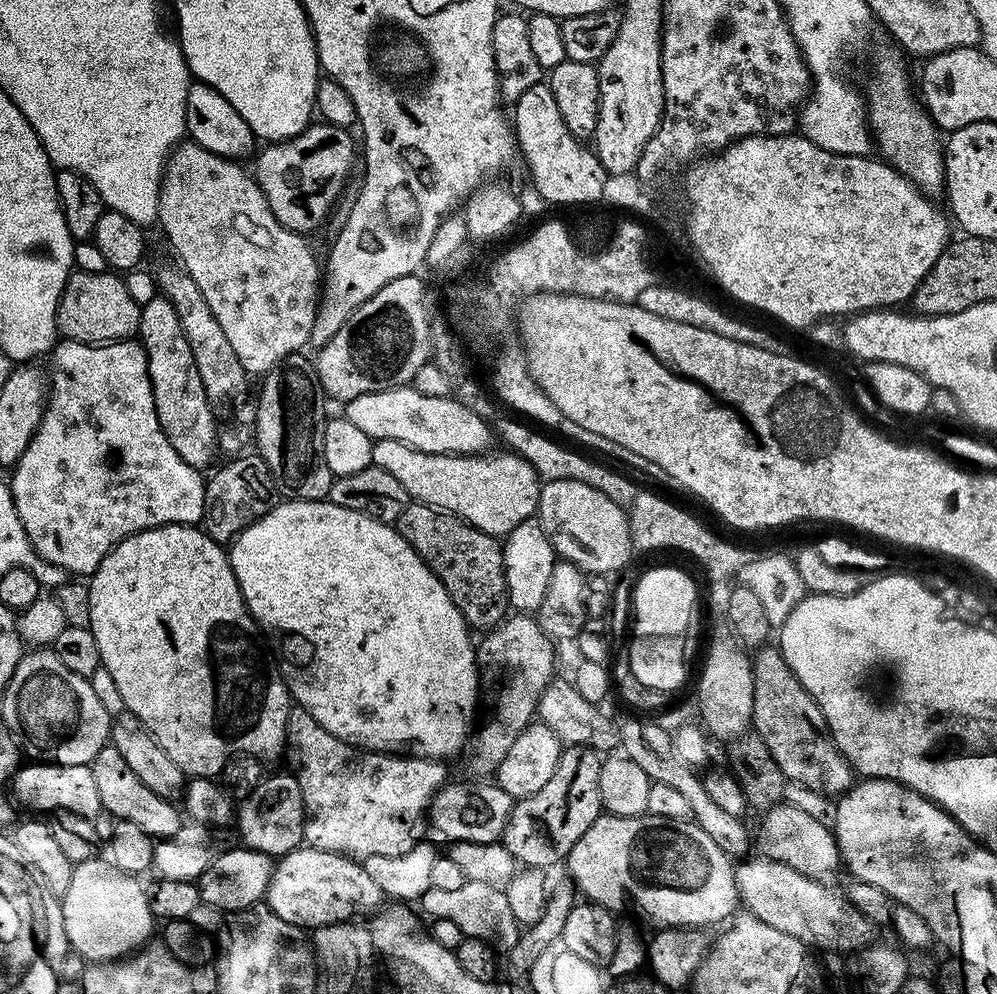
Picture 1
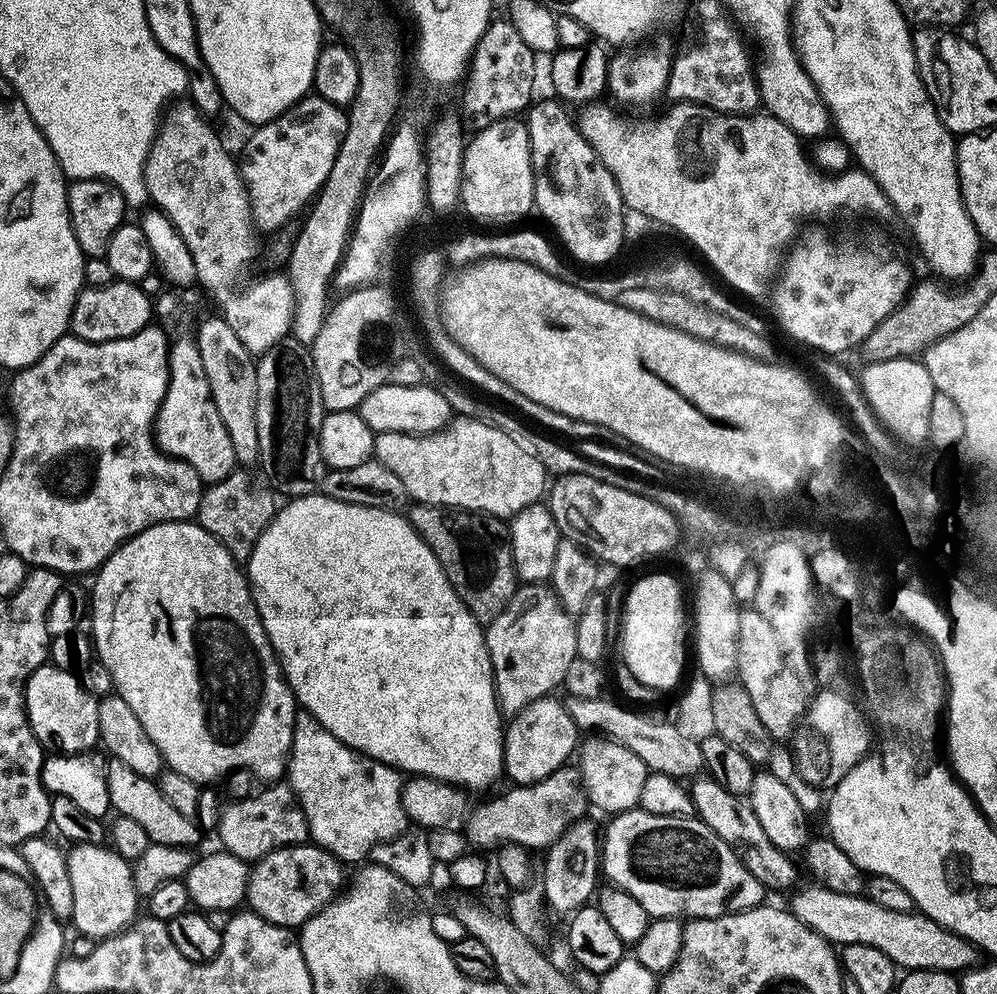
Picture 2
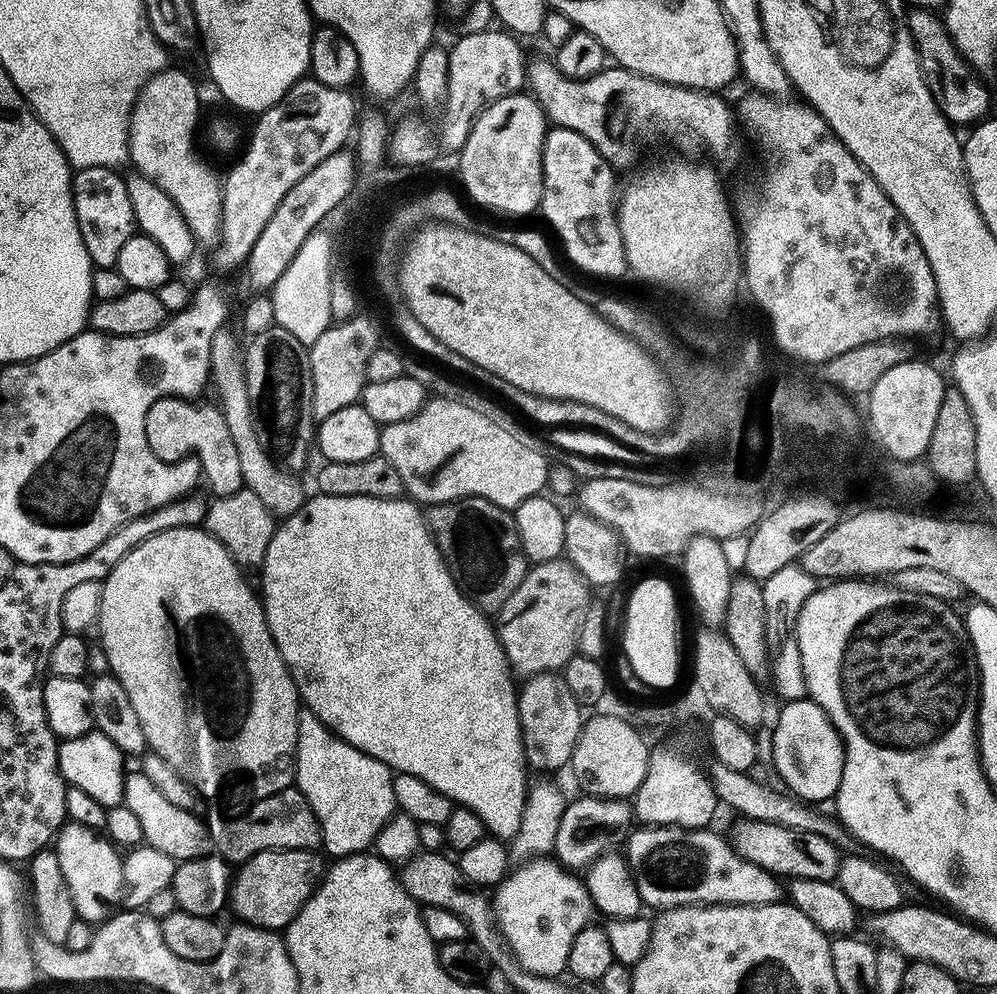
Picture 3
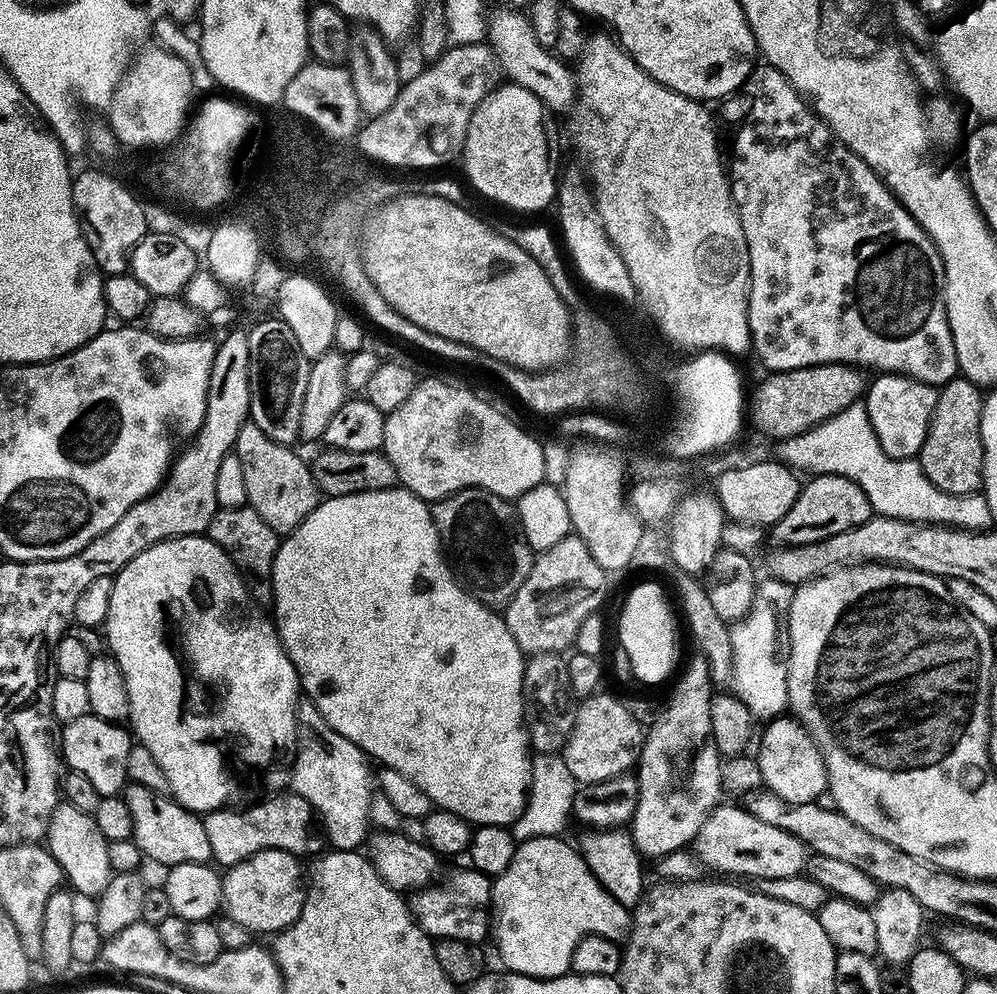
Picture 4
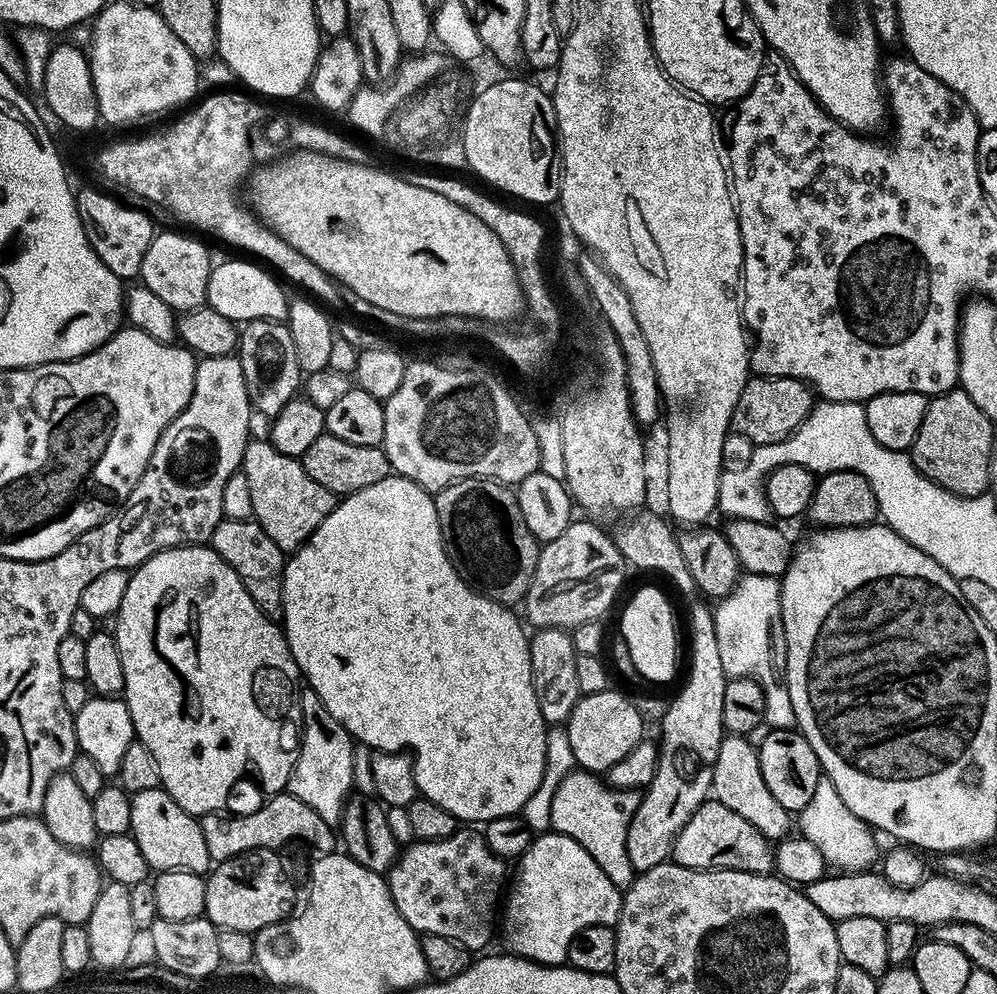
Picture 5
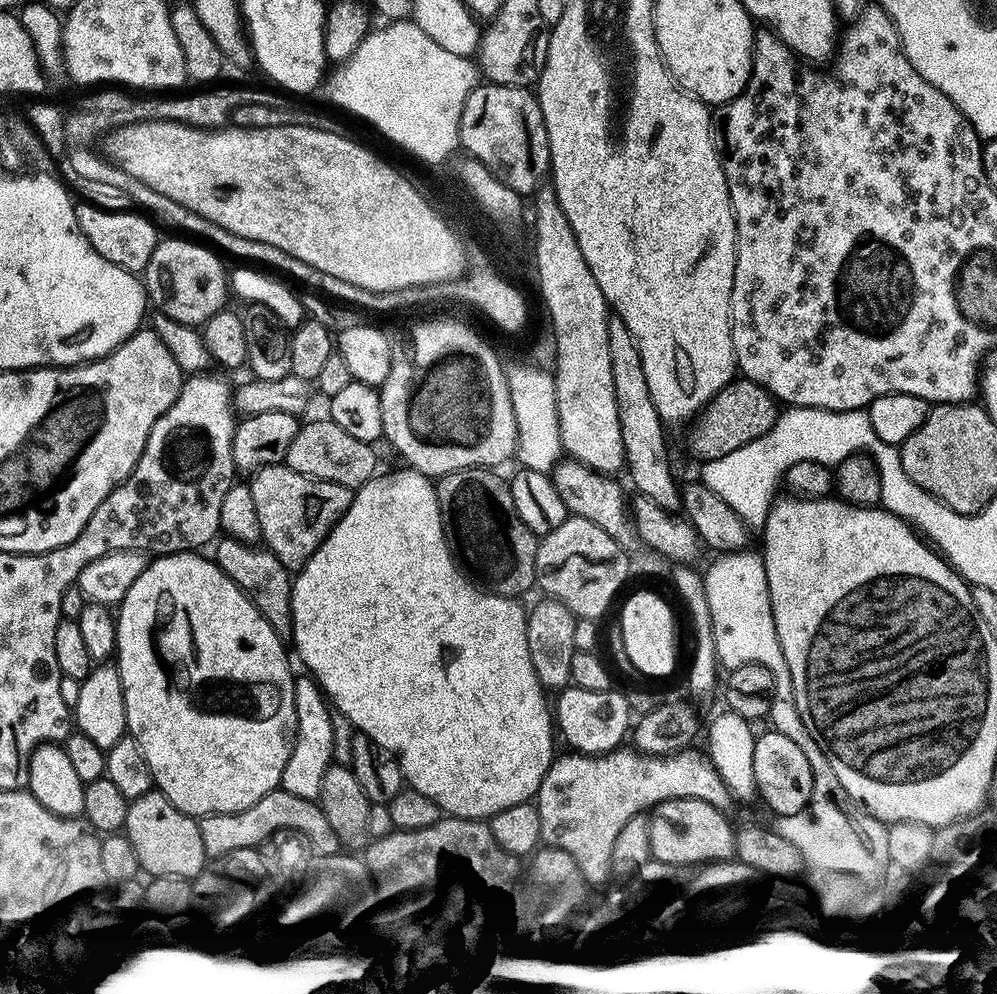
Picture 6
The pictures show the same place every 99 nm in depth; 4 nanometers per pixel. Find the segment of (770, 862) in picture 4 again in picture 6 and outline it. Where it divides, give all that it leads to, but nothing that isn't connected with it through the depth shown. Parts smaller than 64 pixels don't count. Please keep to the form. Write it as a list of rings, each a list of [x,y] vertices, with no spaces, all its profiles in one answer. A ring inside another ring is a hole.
[[[679,796],[677,800],[664,800],[651,809],[648,816],[651,859],[657,864],[695,866],[711,864],[717,860],[731,860],[736,855],[736,833],[729,817],[719,812],[710,802]]]

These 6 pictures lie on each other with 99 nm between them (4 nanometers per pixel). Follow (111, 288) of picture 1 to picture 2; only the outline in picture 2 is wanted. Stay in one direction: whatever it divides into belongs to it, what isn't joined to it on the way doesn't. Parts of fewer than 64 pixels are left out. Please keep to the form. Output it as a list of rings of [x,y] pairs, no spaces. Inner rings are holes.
[[[113,278],[106,286],[85,286],[80,289],[74,302],[70,332],[86,342],[114,342],[138,334],[153,320],[153,297],[142,294],[139,283]]]

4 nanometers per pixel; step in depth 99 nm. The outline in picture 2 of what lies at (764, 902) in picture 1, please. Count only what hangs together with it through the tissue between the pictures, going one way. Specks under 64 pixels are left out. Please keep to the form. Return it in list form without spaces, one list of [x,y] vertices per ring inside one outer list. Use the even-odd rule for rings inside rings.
[[[823,886],[815,887],[802,889],[793,898],[790,911],[802,923],[810,926],[810,930],[817,932],[833,946],[874,946],[874,950],[882,950],[886,958],[893,960],[897,969],[913,972],[938,970],[960,974],[977,963],[978,949],[969,940],[964,940],[958,934],[938,926],[938,922],[934,922],[918,910],[886,910],[886,906],[878,906],[878,902],[869,900],[864,894],[851,896],[838,894]]]

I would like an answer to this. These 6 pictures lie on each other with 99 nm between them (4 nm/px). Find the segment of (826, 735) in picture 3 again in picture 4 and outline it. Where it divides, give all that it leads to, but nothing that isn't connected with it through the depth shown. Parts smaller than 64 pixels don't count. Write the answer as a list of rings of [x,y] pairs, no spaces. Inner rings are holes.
[[[780,715],[764,724],[760,753],[755,760],[760,764],[763,787],[786,802],[811,804],[828,792],[828,771],[820,747],[807,728],[791,715]]]

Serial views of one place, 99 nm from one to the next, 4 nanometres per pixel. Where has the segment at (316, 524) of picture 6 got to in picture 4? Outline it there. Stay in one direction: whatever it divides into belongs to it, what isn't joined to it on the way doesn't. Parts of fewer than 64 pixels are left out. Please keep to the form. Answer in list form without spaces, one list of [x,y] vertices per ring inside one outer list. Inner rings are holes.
[[[246,422],[238,430],[234,452],[240,457],[242,475],[246,477],[247,507],[262,514],[262,522],[266,522],[266,526],[270,526],[277,534],[294,531],[322,499],[320,488],[312,477],[309,461],[292,451],[296,450],[266,438],[266,434],[262,434],[262,430],[258,430],[254,423]]]

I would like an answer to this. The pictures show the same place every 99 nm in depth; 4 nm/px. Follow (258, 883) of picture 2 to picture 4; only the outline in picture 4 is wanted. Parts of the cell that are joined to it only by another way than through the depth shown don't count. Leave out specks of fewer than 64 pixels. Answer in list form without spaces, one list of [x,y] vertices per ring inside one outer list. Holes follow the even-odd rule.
[[[271,848],[231,865],[222,876],[220,903],[223,915],[238,922],[251,934],[275,934],[289,928],[298,914],[302,914],[306,895],[305,881],[300,881],[300,860],[297,853]]]

